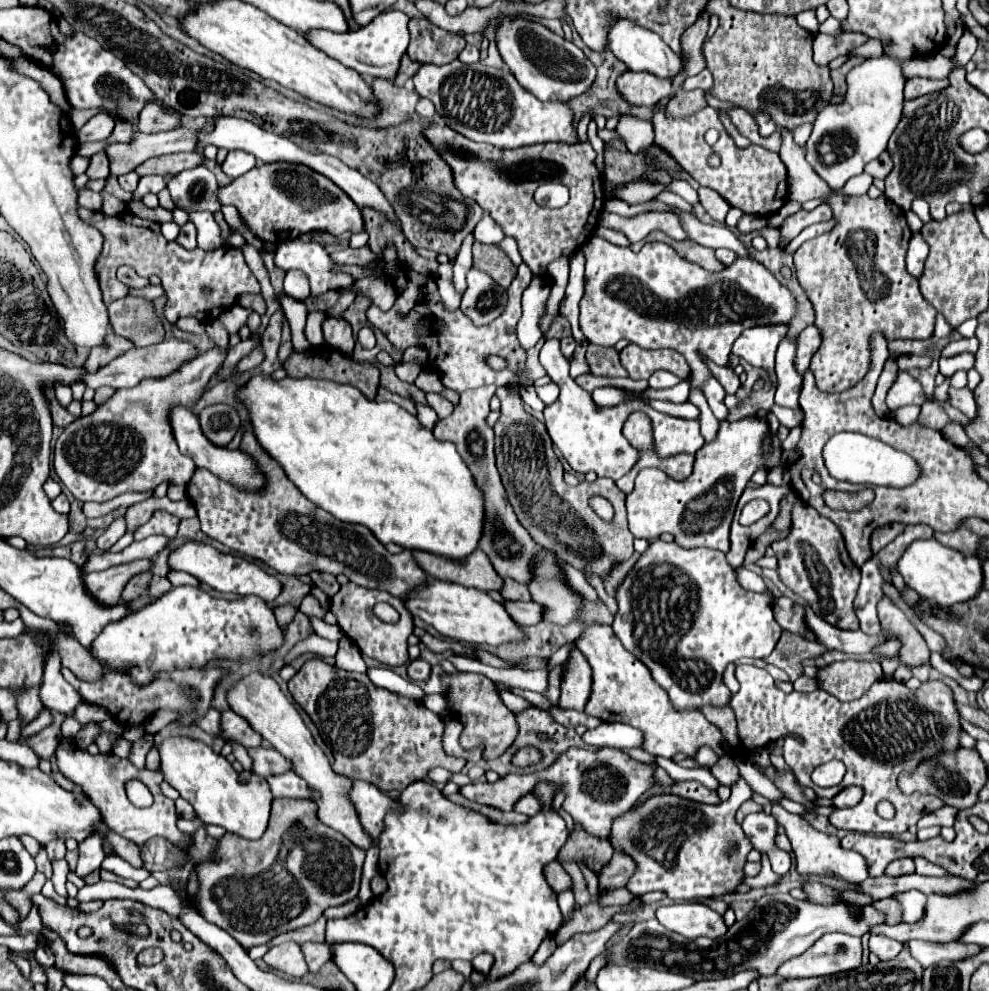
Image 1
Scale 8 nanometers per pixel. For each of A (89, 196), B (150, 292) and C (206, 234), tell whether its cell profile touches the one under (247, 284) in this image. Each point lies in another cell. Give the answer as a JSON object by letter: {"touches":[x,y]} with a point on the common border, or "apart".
{"A":{"touches":[88,208]},"B":{"touches":[163,289]},"C":{"touches":[208,249]}}

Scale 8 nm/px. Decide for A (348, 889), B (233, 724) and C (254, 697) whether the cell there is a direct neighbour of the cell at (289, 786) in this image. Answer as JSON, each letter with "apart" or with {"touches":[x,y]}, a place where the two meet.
{"A":{"touches":[296,798]},"B":"apart","C":{"touches":[307,785]}}

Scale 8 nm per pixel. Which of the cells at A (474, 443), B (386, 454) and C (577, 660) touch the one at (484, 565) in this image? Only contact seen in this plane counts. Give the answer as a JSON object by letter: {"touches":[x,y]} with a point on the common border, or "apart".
{"A":{"touches":[490,561]},"B":{"touches":[444,557]},"C":"apart"}

